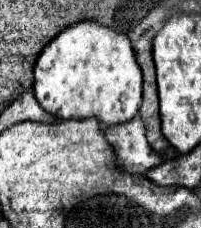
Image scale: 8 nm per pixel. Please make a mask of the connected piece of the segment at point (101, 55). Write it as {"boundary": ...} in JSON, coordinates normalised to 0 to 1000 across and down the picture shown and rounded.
{"boundary":[[[393,96],[323,123],[204,228],[174,281],[164,412],[194,465],[274,518],[483,518],[502,553],[572,553],[672,518],[692,491],[701,368],[701,298],[642,167],[483,96]]]}

